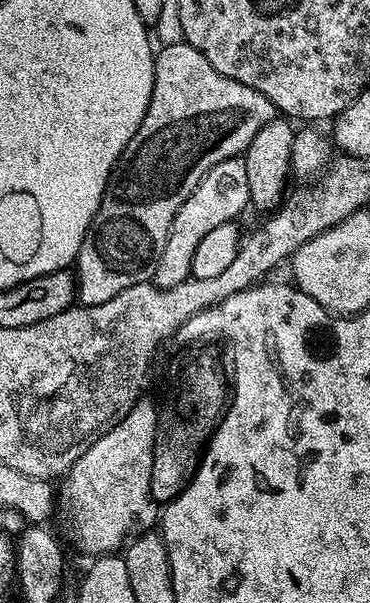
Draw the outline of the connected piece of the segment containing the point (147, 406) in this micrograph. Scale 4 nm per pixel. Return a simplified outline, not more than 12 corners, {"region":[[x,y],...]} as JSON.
{"region":[[139,398],[61,479],[89,556],[159,521],[157,405]]}

